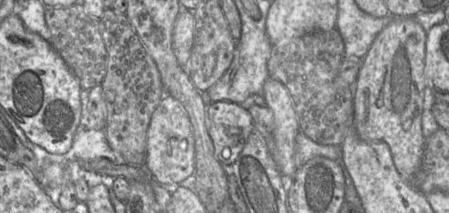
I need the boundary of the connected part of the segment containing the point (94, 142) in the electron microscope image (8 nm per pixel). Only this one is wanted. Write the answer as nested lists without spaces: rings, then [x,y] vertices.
[[[81,90],[81,118],[66,157],[69,160],[80,161],[83,165],[101,158],[109,159],[115,164],[125,164],[125,159],[109,146],[105,129],[93,129],[97,122],[88,111],[89,91]]]

